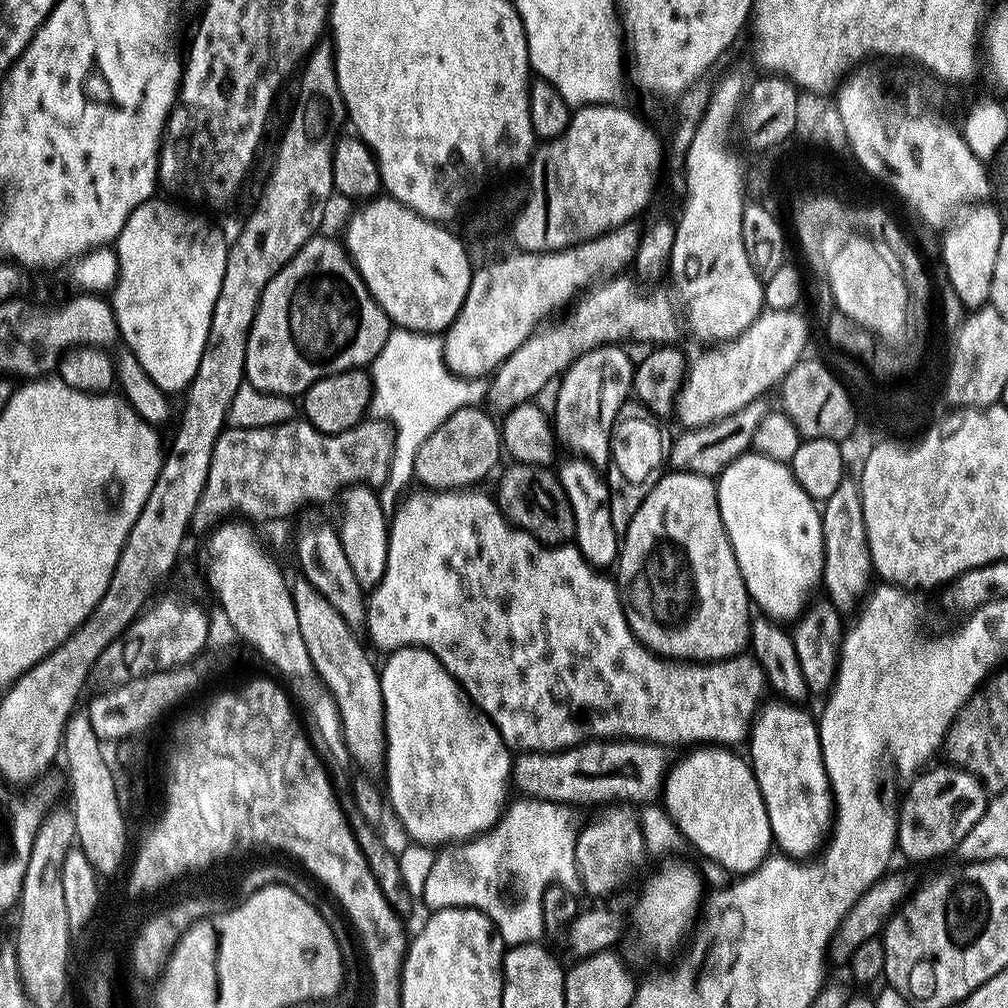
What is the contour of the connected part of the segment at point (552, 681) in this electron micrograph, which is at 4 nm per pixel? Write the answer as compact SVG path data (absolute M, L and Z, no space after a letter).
M480 490L419 491L409 491L395 505L396 513L391 513L388 525L386 568L375 588L366 596L364 628L372 639L373 649L381 648L381 653L384 654L394 652L397 648L410 647L425 648L433 652L438 662L442 662L442 666L446 666L450 675L460 683L469 700L490 718L490 722L508 743L509 749L520 752L556 752L581 743L585 738L650 740L665 746L692 746L697 742L707 742L712 746L736 746L739 740L741 743L747 737L760 701L765 699L764 692L766 693L764 668L755 656L741 654L707 662L673 660L659 656L651 652L630 630L615 579L588 564L586 558L571 543L549 546L535 540L529 532L515 528L489 493L487 496L484 492L476 492Z

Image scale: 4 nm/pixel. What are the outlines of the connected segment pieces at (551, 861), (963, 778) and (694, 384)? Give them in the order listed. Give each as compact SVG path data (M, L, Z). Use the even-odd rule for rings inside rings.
M525 796L516 799L505 807L500 819L488 831L470 840L441 847L435 853L422 895L422 902L428 910L473 908L486 914L486 918L494 922L496 933L508 946L530 944L539 941L540 935L545 935L543 908L539 901L549 885L556 884L571 893L581 887L580 876L576 873L578 823L572 817L573 809L567 804L556 804L552 800Z
M929 767L921 771L911 781L913 784L909 786L908 793L905 796L903 793L896 818L899 855L909 856L912 860L932 860L935 856L942 856L955 849L970 828L982 818L990 799L984 785L965 768L947 767Z
M768 308L767 310L761 311L760 315L756 317L755 322L742 334L738 334L732 340L717 343L715 346L705 347L708 349L706 349L705 352L698 353L693 360L691 357L690 363L687 365L684 373L684 381L680 383L680 392L676 396L674 405L674 416L677 416L677 418L681 420L681 425L683 425L684 428L700 428L701 425L709 424L722 416L729 416L731 412L738 410L742 406L746 406L751 400L761 399L761 397L765 395L763 392L766 391L767 388L775 389L780 381L784 379L785 374L805 355L804 347L808 344L808 324L798 313L799 311L790 308Z

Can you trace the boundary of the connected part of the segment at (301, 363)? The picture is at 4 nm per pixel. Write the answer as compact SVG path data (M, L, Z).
M317 234L286 262L260 295L254 322L248 327L244 379L258 390L291 398L303 397L310 385L335 372L371 365L386 346L390 331L388 315L378 306L362 282L339 239Z

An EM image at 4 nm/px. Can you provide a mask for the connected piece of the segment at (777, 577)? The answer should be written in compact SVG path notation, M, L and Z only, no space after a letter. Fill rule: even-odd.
M749 450L727 464L716 480L716 493L718 510L722 514L730 546L734 550L738 570L742 570L749 601L763 615L770 616L777 622L793 621L804 610L810 598L808 595L818 588L824 575L824 539L821 509L817 501L811 500L806 490L798 486L788 464L766 458L755 450Z

